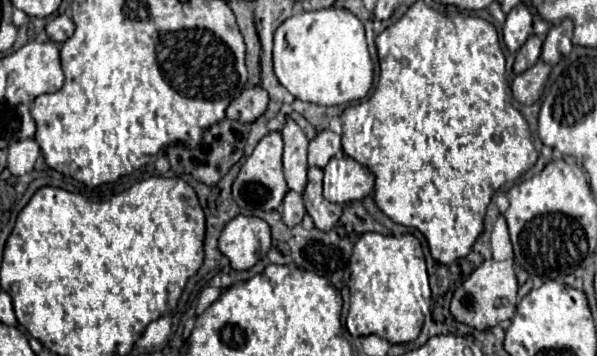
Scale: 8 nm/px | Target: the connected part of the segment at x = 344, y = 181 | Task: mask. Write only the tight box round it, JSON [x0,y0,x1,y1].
[324,156,374,204]

